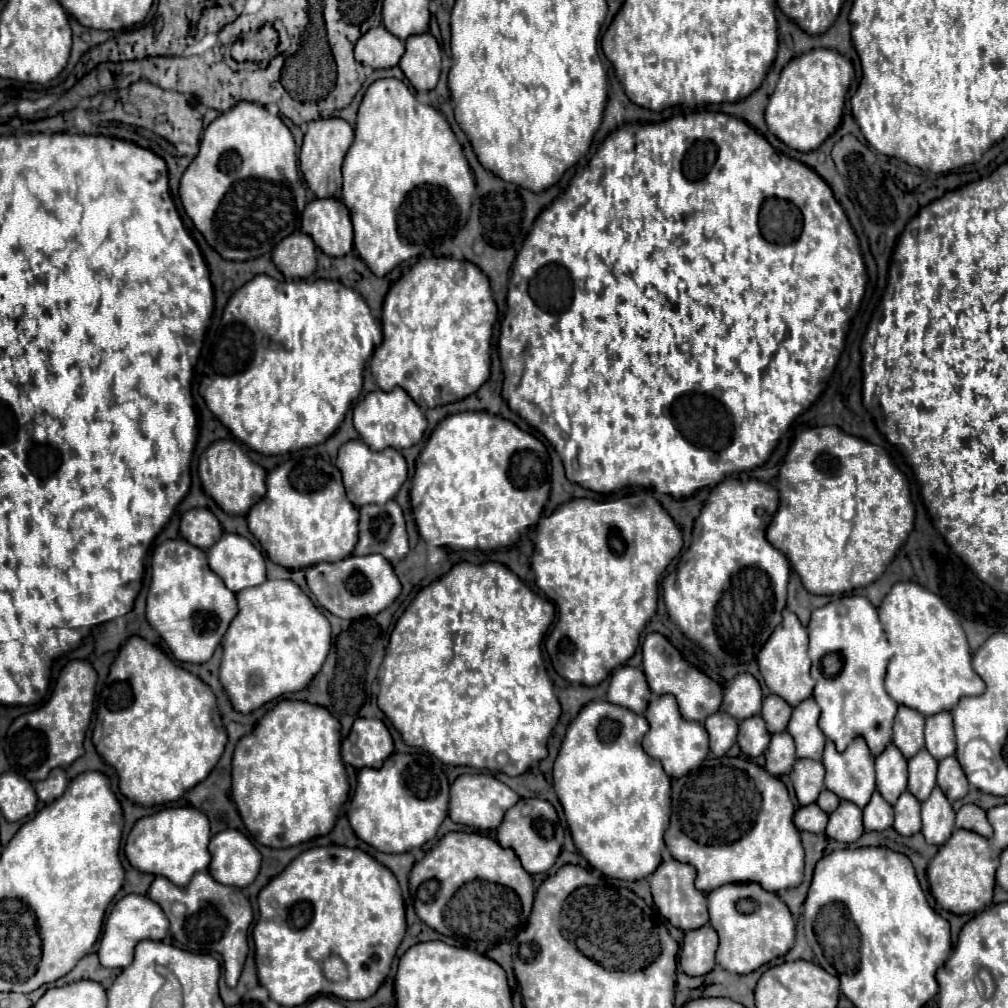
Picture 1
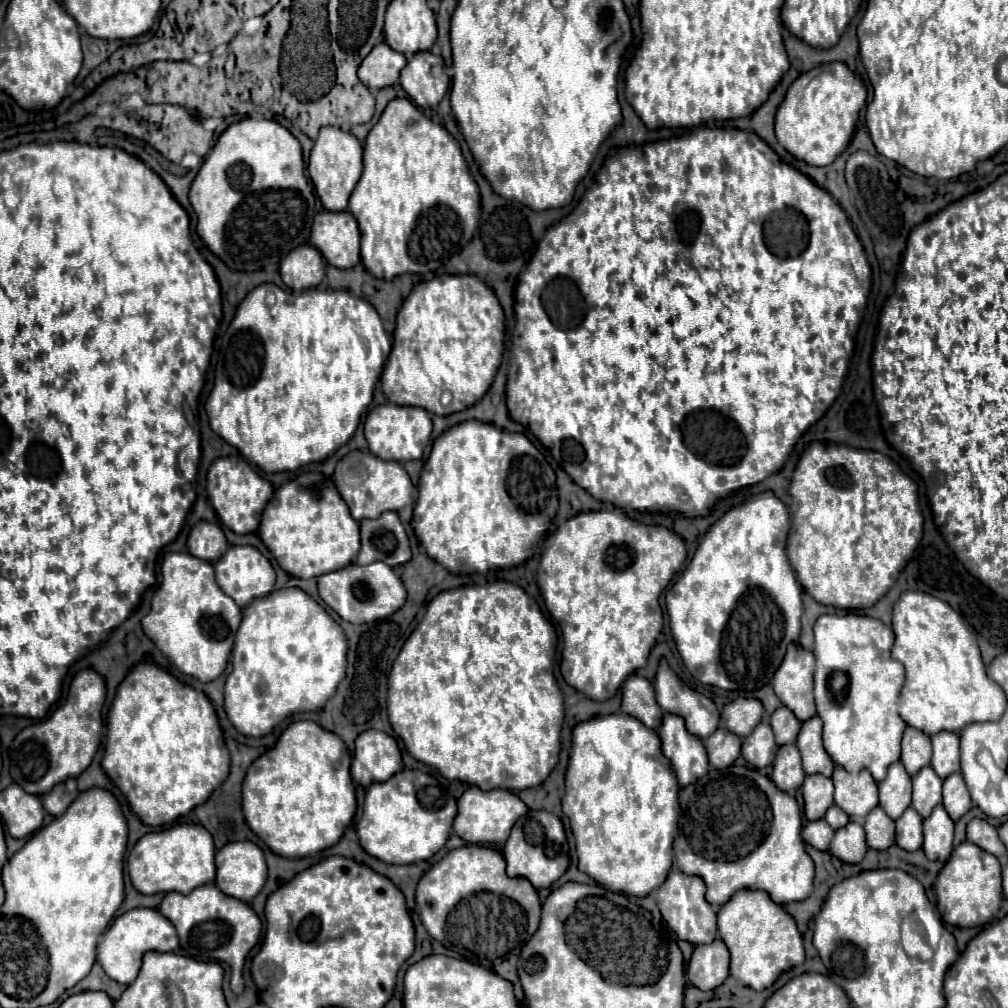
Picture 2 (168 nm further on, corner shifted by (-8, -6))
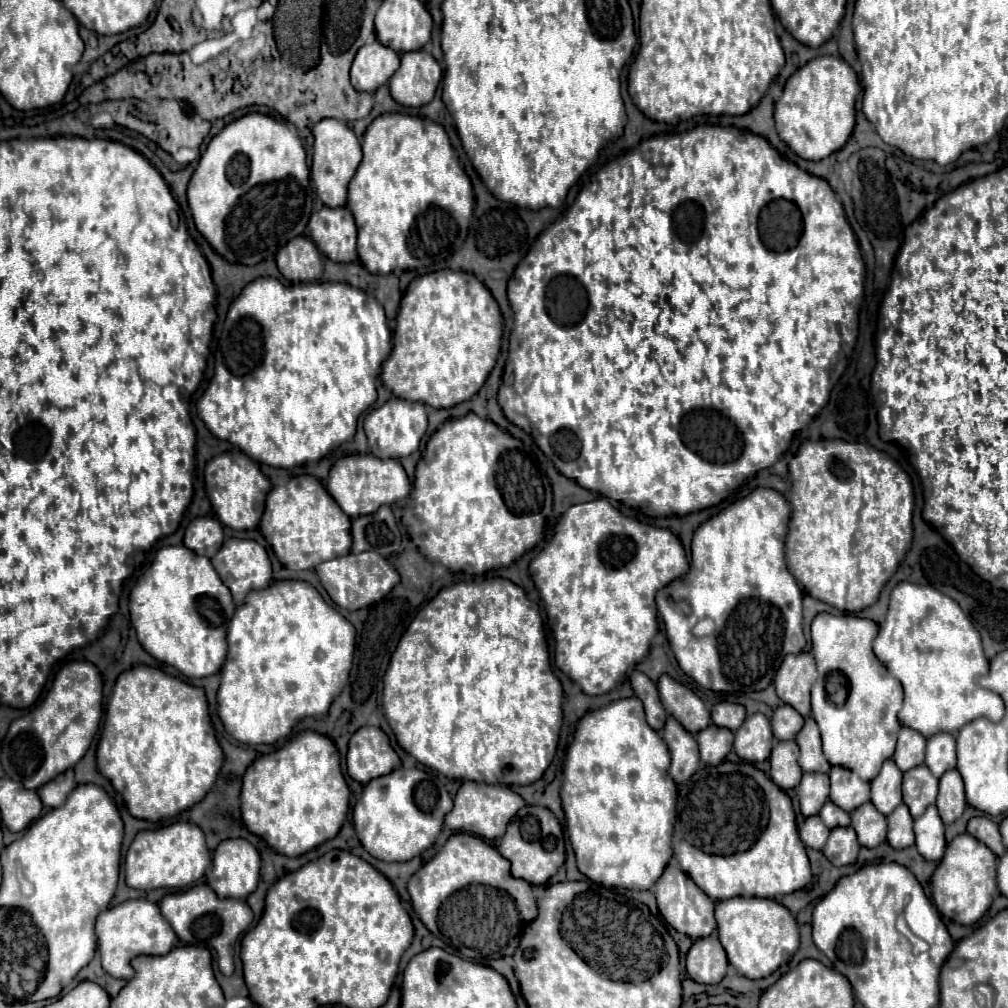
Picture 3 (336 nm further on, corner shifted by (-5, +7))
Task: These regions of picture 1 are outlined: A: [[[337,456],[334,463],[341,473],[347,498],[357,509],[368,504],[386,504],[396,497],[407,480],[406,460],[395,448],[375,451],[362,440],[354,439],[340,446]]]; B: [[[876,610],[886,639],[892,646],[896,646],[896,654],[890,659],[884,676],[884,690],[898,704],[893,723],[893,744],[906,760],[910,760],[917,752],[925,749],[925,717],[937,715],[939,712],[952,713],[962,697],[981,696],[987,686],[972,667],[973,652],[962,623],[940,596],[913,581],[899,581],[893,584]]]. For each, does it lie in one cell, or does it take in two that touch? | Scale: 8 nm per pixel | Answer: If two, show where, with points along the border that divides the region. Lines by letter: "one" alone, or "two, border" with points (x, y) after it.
A: one
B: two, border (898, 708), (901, 705), (911, 707), (924, 717)

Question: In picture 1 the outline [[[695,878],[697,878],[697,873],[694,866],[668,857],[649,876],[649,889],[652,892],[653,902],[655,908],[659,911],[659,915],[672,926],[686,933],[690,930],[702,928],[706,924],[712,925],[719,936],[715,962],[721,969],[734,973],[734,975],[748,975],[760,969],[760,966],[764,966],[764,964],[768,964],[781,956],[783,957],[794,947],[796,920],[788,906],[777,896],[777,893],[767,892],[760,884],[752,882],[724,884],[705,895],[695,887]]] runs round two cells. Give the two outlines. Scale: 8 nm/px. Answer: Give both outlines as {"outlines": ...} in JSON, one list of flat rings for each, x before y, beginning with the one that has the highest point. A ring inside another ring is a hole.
{"outlines":[[[673,858,663,860,648,878,654,905,664,921,685,933,709,924,707,895,695,887,696,868]],[[731,883,724,884,707,894,707,910,709,913,709,925,718,933,719,946,715,954,715,962,723,970,734,975,748,975,760,966,783,957,795,944,796,920,793,914,777,896,777,893,767,892,760,884]]]}

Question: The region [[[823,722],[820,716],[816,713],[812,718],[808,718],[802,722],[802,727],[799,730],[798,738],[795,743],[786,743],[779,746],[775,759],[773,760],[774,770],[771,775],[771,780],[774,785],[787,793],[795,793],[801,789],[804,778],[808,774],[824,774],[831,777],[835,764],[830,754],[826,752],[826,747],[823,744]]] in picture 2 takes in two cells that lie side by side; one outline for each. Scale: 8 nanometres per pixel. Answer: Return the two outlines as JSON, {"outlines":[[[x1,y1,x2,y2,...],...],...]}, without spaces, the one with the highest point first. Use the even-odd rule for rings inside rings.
{"outlines":[[[816,713,802,722,796,739,796,747,801,755,806,774,824,774,831,777,835,764,823,744,823,722]],[[786,743,786,745,779,746,772,764,774,770,771,780,779,790,794,794,795,791,801,789,807,774,803,770,801,755,796,743]]]}

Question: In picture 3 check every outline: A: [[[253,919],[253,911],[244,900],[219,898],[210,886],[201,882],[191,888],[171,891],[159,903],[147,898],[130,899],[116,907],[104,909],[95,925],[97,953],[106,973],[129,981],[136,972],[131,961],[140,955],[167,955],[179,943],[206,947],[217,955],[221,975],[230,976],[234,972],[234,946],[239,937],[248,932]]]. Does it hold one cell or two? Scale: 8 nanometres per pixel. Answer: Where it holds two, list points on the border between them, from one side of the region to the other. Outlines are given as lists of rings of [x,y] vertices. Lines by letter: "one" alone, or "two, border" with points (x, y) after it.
A: two, border (158, 903), (160, 914), (170, 926), (179, 942)

